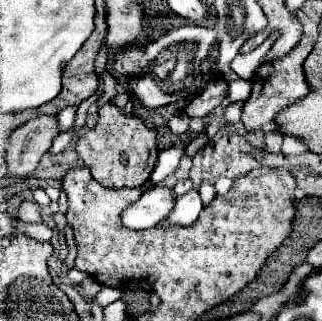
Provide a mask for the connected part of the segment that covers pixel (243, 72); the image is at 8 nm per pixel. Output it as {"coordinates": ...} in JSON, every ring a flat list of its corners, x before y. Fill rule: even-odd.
{"coordinates":[[271,33,269,37,249,55,237,55,235,63,233,63,233,71,242,79,250,80,257,73,257,69,263,65,265,55,269,53,273,43,277,39,278,34]]}

